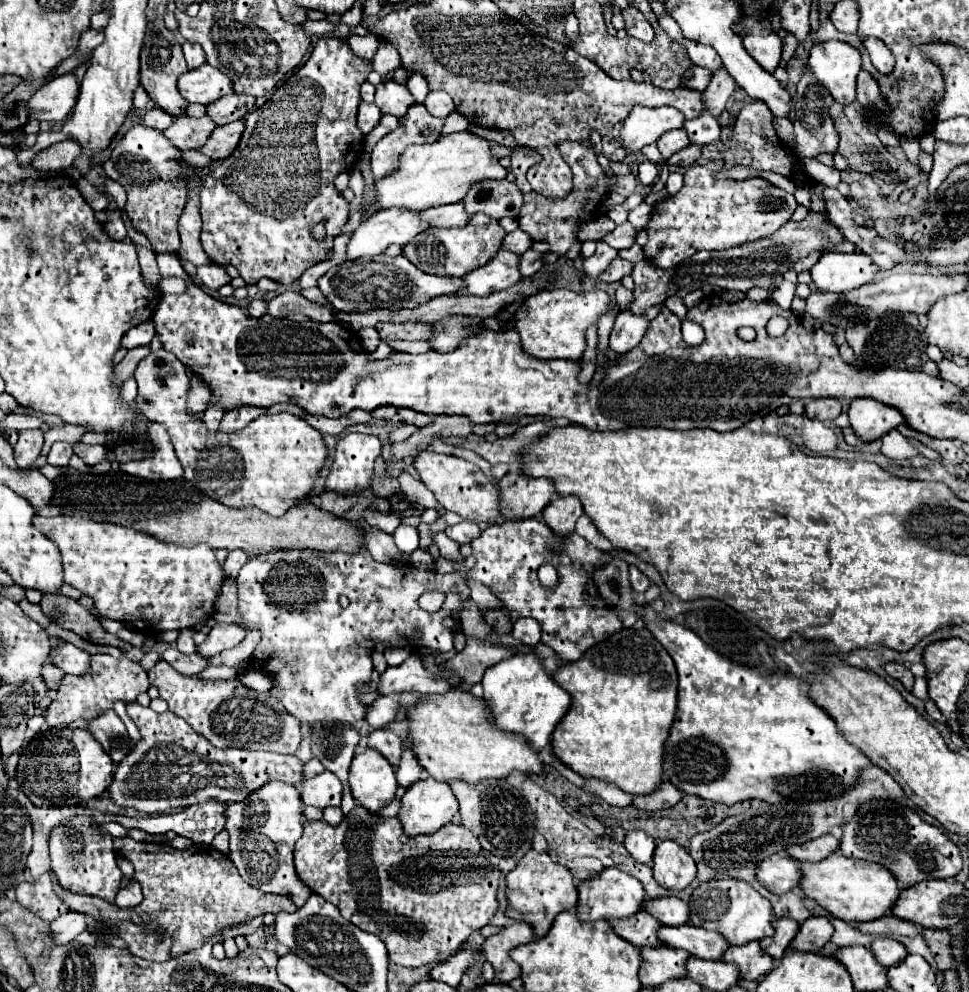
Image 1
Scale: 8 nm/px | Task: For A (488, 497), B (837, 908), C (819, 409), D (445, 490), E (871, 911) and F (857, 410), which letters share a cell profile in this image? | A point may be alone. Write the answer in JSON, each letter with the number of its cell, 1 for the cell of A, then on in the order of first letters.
{"A":1,"B":2,"C":3,"D":1,"E":2,"F":4}

